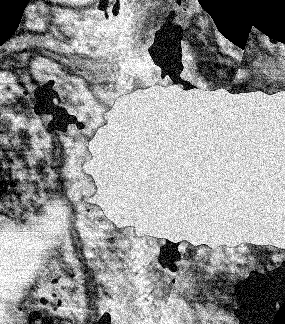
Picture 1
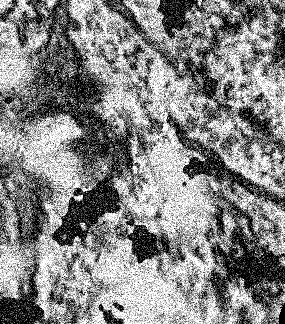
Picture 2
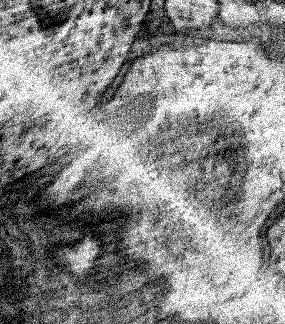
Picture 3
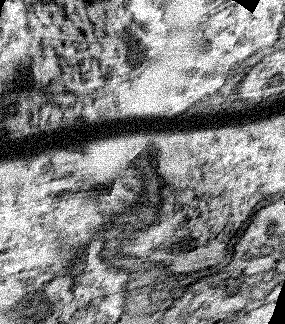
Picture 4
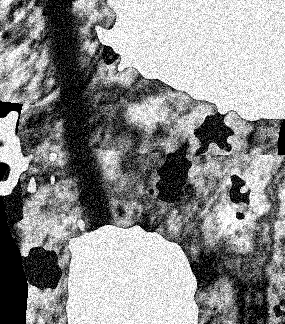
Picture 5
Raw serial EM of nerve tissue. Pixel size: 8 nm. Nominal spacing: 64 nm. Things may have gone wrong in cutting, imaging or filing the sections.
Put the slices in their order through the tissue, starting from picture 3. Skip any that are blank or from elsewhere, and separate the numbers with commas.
3, 4, 5, 1, 2

